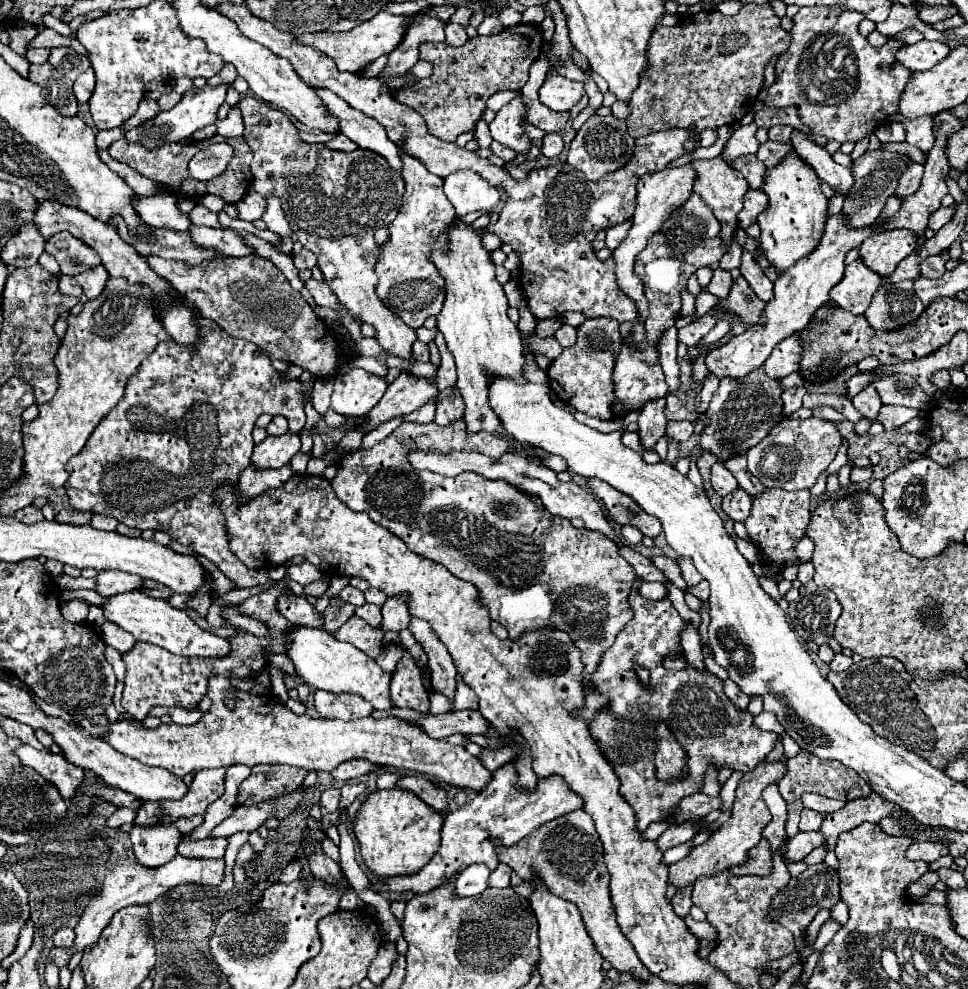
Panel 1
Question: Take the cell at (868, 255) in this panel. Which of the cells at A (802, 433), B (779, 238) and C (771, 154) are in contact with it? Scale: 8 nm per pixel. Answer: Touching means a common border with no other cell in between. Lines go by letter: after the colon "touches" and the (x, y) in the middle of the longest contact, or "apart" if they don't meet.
A: apart
B: apart
C: apart

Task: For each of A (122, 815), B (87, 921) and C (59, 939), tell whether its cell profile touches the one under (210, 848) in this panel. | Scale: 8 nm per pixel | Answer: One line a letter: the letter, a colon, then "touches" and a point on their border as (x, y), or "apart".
A: apart
B: touches (200, 858)
C: apart

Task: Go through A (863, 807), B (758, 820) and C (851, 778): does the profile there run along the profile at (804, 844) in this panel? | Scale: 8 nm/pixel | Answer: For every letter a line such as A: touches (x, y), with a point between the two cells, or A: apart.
A: touches (822, 835)
B: apart
C: touches (794, 835)

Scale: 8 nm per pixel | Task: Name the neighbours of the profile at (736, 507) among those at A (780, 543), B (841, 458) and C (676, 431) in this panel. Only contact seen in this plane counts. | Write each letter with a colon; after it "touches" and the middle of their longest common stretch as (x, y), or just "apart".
A: touches (749, 510)
B: apart
C: apart

